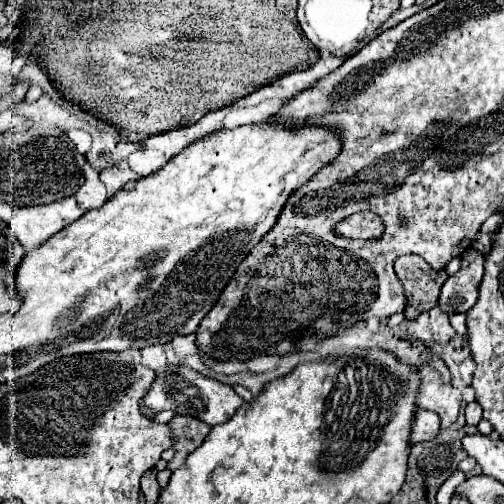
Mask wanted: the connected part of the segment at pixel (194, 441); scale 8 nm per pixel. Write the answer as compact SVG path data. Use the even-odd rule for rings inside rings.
M174 416L170 422L168 422L170 430L172 430L172 438L174 438L174 444L172 448L176 450L174 458L168 462L168 470L176 470L184 464L186 456L190 452L194 452L202 440L206 438L206 434L210 432L210 426L192 418L192 416Z

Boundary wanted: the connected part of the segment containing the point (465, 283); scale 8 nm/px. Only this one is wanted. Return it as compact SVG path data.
M468 250L464 258L468 260L468 266L452 274L442 286L438 306L448 314L468 312L478 298L478 288L484 272L484 256L476 254L474 250Z

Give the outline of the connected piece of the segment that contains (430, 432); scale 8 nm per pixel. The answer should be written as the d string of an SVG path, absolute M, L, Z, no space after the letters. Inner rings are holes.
M418 410L412 426L412 444L416 442L430 442L440 432L440 416L436 412Z

